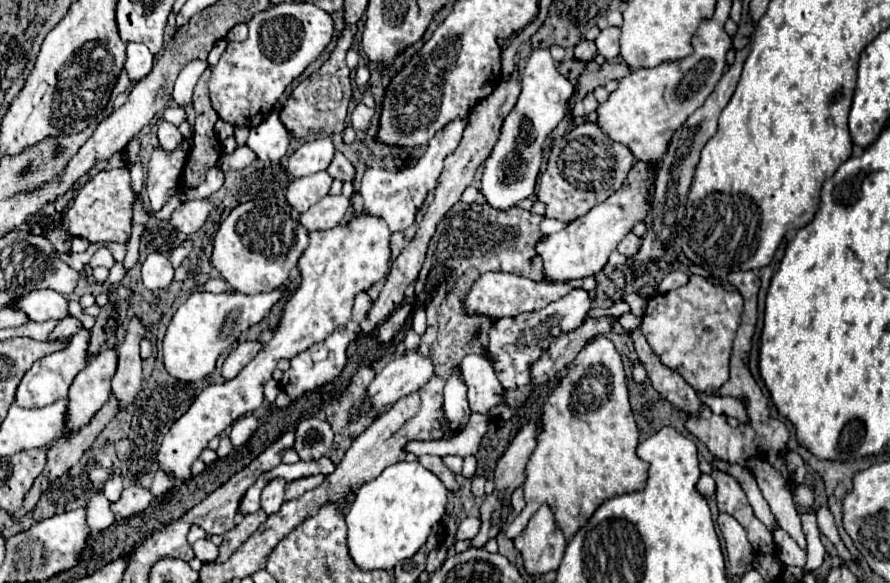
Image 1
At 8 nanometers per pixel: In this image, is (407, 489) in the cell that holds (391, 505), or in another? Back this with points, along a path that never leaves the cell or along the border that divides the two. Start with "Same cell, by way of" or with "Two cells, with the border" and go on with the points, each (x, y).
Same cell, by way of (393, 505)

